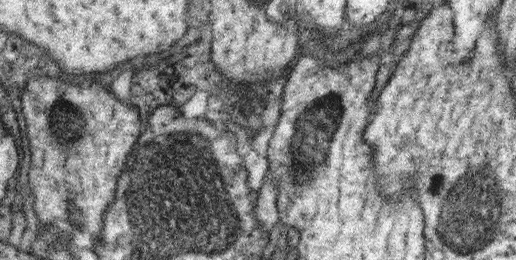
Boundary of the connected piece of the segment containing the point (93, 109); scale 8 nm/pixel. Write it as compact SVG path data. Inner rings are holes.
M39 74L31 77L23 92L23 113L32 152L30 182L40 222L44 226L53 226L57 219L70 222L69 209L75 205L83 215L79 230L87 228L93 242L99 240L103 212L113 203L118 188L117 176L141 134L137 107L119 101L101 84L81 86Z

